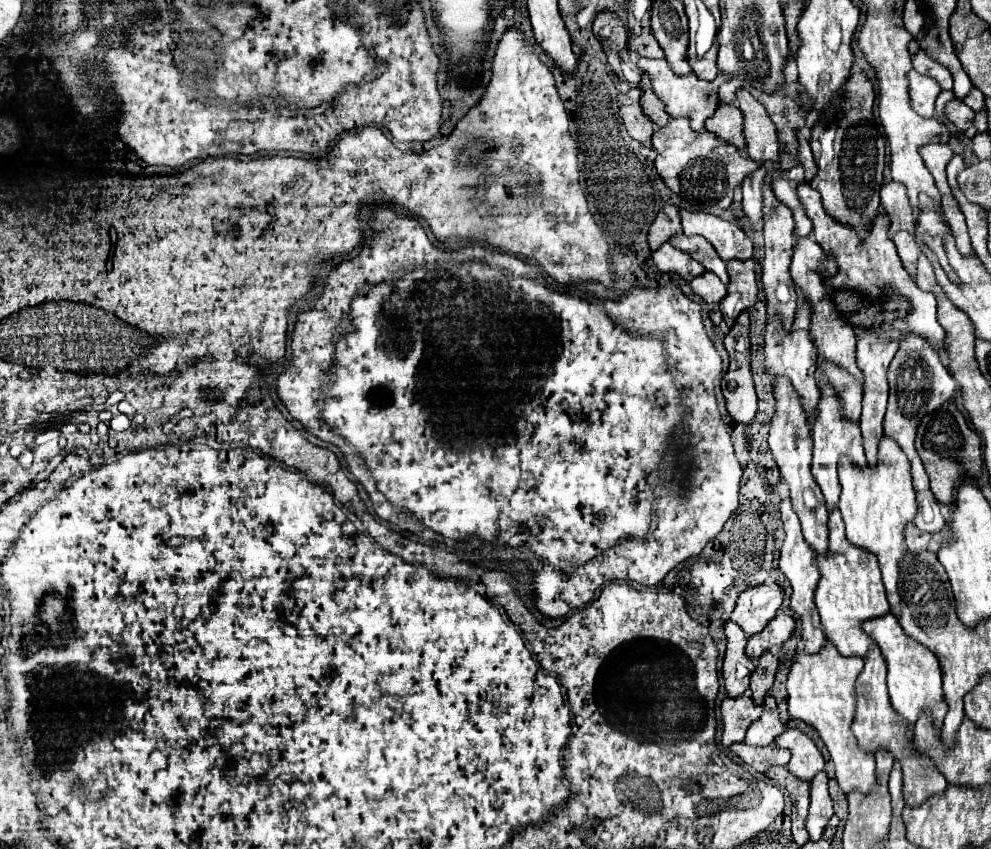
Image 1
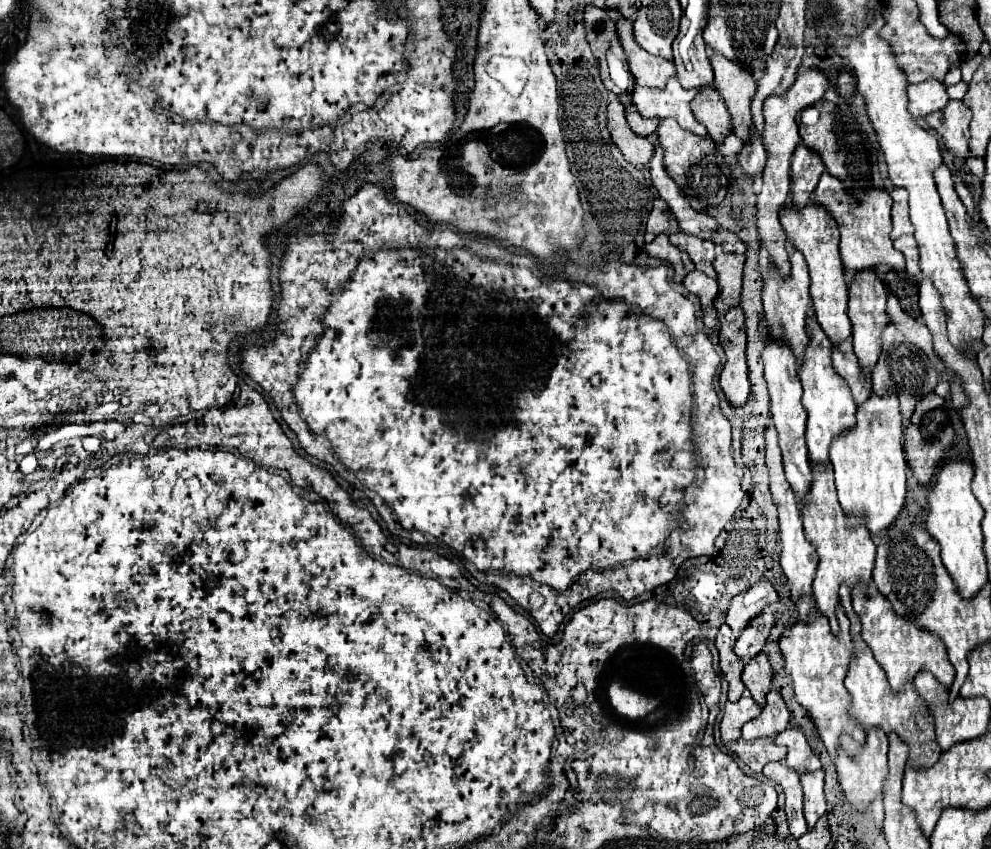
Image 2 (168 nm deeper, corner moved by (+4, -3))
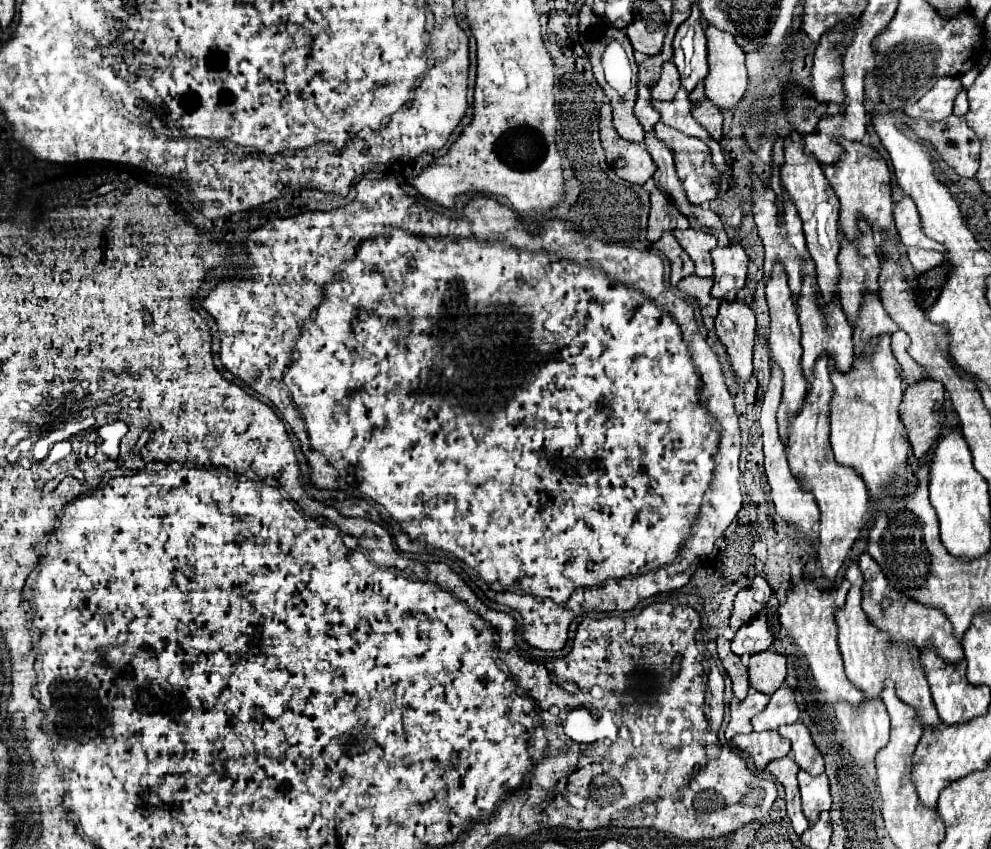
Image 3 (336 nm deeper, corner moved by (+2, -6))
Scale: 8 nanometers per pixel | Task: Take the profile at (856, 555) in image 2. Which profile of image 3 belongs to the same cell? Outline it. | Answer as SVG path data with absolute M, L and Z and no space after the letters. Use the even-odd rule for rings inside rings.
M822 354L814 366L812 384L804 396L804 404L798 414L792 416L788 426L788 462L790 470L802 480L804 488L810 490L820 508L820 546L818 546L818 562L824 570L824 576L834 582L840 566L844 564L848 552L852 550L854 542L862 526L868 522L868 490L860 474L852 468L846 468L834 460L832 446L830 446L830 400L834 386L830 382L826 356Z

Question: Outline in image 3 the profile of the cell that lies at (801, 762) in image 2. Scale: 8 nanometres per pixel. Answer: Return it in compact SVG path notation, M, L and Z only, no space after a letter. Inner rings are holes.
M802 722L780 726L778 734L792 742L792 756L802 770L806 770L812 776L824 772L824 758L820 756L808 728Z

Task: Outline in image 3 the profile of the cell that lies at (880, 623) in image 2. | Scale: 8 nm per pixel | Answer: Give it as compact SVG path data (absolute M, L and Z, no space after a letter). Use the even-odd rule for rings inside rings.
M862 552L858 558L860 570L864 574L864 588L862 588L862 610L868 614L868 618L882 630L888 632L888 636L894 642L914 642L918 648L924 646L926 640L932 640L938 654L946 662L960 662L964 658L962 642L954 636L954 628L950 626L946 614L940 608L924 606L920 602L914 602L910 598L904 598L882 574L880 566L874 562L874 558L868 552Z

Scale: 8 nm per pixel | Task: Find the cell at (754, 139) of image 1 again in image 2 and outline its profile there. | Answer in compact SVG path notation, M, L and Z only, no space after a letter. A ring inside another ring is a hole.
M712 55L712 69L714 69L714 89L720 91L734 125L734 135L748 143L752 131L752 113L750 103L756 93L756 83L752 75L746 75L742 67L736 63L728 63L720 55Z

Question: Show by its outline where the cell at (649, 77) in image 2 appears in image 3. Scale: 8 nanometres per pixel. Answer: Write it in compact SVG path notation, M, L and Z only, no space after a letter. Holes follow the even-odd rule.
M666 62L666 64L662 66L660 80L658 80L656 86L652 88L652 98L654 98L654 100L674 100L674 96L676 96L678 90L680 90L678 70L676 70L674 62Z

